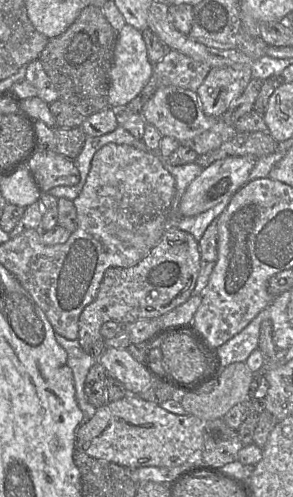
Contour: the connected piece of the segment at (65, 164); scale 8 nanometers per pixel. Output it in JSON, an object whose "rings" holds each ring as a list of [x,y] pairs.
{"rings":[[[39,149],[28,167],[43,193],[56,186],[74,186],[80,181],[80,173],[74,161],[53,151]]]}

